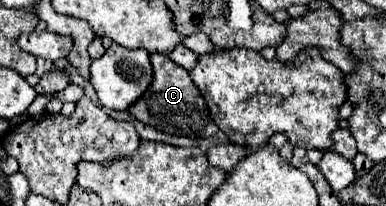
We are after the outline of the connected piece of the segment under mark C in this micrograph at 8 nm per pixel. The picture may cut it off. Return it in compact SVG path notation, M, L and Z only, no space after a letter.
M150 54L152 70L154 70L154 80L146 88L146 92L128 108L128 112L148 124L154 126L160 132L166 134L176 134L176 136L192 136L192 138L208 138L218 132L218 126L210 118L210 110L206 108L206 102L192 82L188 70L180 68L176 62L172 62L164 54Z

